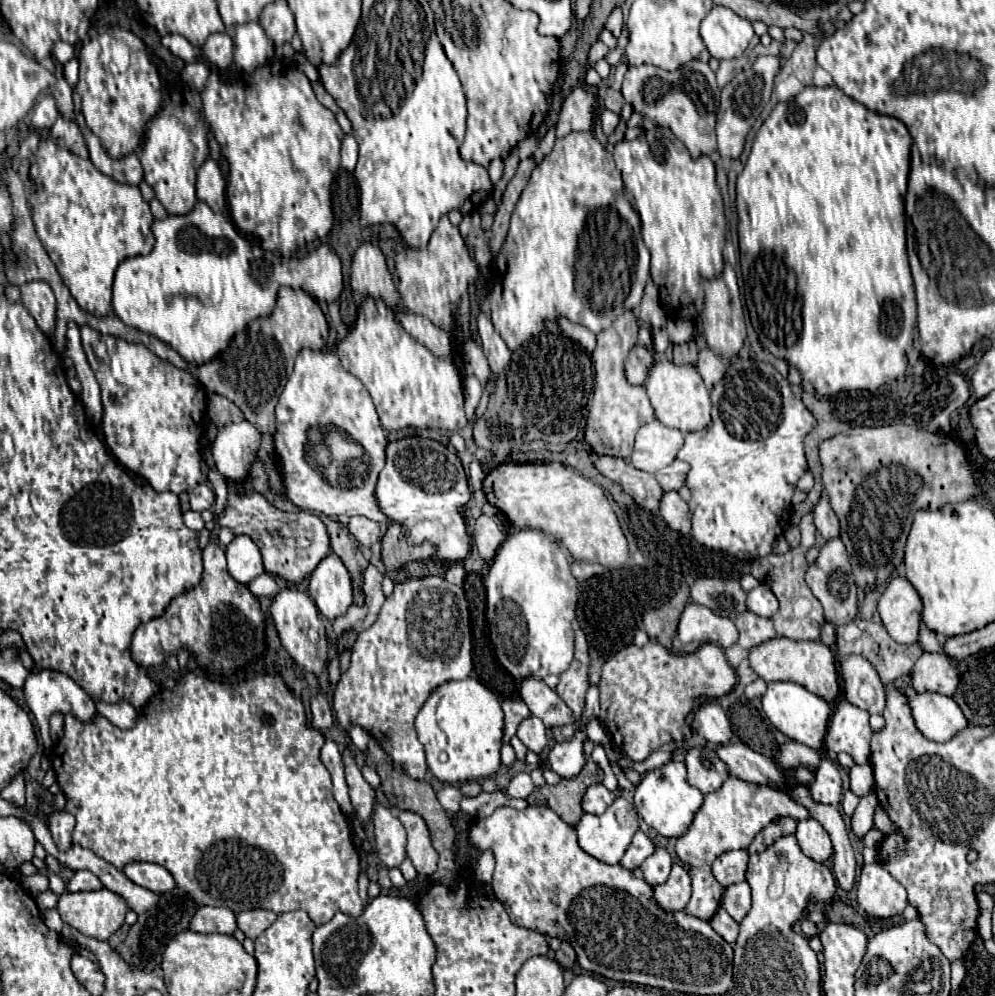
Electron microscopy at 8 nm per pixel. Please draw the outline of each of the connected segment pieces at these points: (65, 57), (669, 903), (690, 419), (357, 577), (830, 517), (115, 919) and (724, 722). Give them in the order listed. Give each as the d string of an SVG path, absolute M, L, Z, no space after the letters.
M57 41L54 44L53 56L60 63L68 62L73 57L73 45L63 43L63 41Z
M675 863L671 867L669 879L663 885L659 885L659 889L653 889L653 893L655 893L655 901L659 903L661 909L665 909L665 911L685 909L685 905L689 903L689 897L691 897L689 871L681 863Z
M659 361L653 365L645 389L655 409L655 417L667 427L675 427L681 433L691 433L705 429L711 421L709 391L705 389L703 379L699 377L699 371L693 365L675 365L673 361Z
M323 517L325 525L327 525L327 531L329 531L329 537L331 537L331 549L341 557L341 561L345 563L349 575L351 575L351 581L353 581L353 593L355 593L355 605L363 605L363 571L367 567L367 559L363 557L363 553L359 551L359 545L357 541L347 533L345 527L341 527L337 521L329 519L329 517Z
M821 495L819 503L815 505L813 509L813 517L815 517L815 527L817 531L825 537L825 539L831 539L831 537L837 537L839 535L839 521L829 505L829 499L827 495Z
M109 889L61 893L57 911L61 919L83 935L93 939L109 939L125 921L127 903Z
M705 699L693 711L693 723L691 723L691 727L703 739L707 739L709 743L713 743L715 747L729 743L729 739L733 735L731 721L729 721L725 709L715 699Z

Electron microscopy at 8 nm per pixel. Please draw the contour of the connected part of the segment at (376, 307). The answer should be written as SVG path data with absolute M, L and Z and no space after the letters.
M367 299L359 307L357 321L339 345L337 355L343 369L353 373L369 391L383 429L401 431L407 427L427 427L459 431L465 427L465 395L459 361L441 359L415 341L383 301Z

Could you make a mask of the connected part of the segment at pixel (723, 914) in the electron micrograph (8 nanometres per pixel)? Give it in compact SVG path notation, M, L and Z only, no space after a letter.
M723 907L717 909L717 913L713 915L713 919L711 919L709 923L711 923L711 927L713 927L729 945L735 945L737 933L739 933L739 923L735 923Z

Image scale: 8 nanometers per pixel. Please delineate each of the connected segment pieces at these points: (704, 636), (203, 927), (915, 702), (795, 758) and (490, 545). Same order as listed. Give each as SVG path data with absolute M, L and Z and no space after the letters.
M687 603L677 629L677 639L683 643L683 651L687 653L701 647L701 643L715 643L727 649L737 641L737 637L739 631L729 617L721 617L699 603Z
M201 907L189 925L199 933L227 933L231 935L237 929L237 917L227 907Z
M909 691L907 701L917 729L931 741L949 741L957 731L967 727L967 719L959 705L941 693Z
M785 743L783 747L779 747L779 763L781 769L795 769L799 765L805 765L809 769L817 769L819 767L819 753L801 745L801 743Z
M481 515L473 527L473 541L475 541L477 549L481 549L483 559L493 559L497 547L503 541L503 533L499 531L497 523L491 517Z

